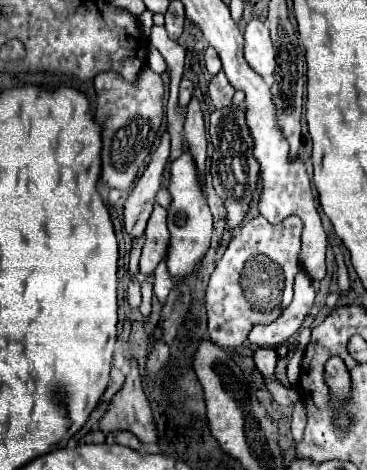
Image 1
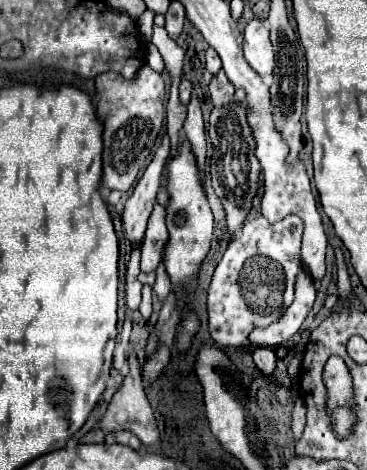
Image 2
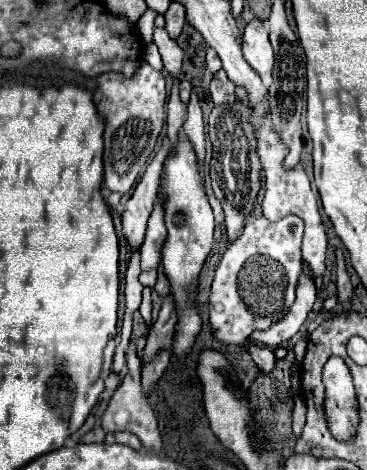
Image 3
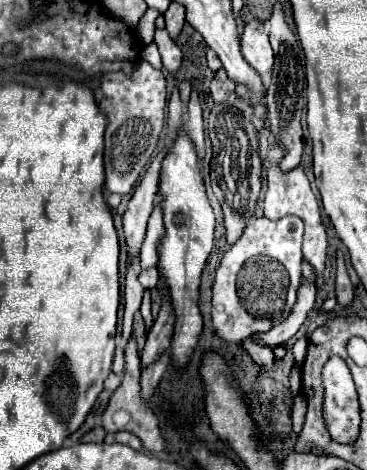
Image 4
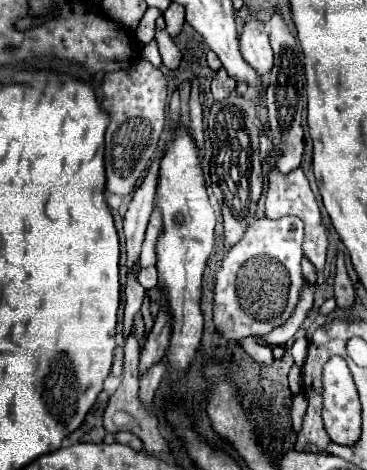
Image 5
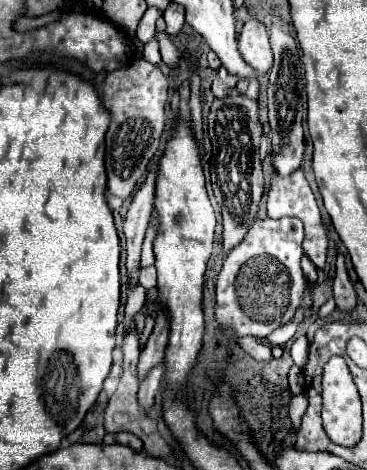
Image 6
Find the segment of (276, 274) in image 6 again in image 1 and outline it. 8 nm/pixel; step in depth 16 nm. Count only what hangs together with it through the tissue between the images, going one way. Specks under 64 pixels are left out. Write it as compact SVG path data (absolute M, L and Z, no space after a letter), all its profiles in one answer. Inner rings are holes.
M264 216L248 220L236 236L230 240L224 256L216 264L206 290L206 312L208 312L208 332L210 340L222 348L238 348L246 342L248 332L254 326L266 326L280 318L280 314L290 306L294 298L294 278L300 268L300 236L302 220L298 216L288 216L278 224L270 224Z

